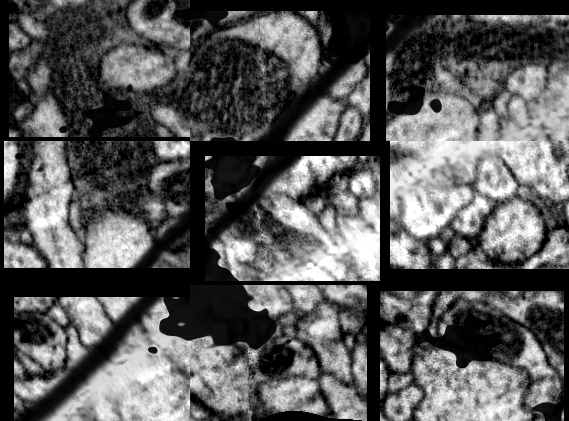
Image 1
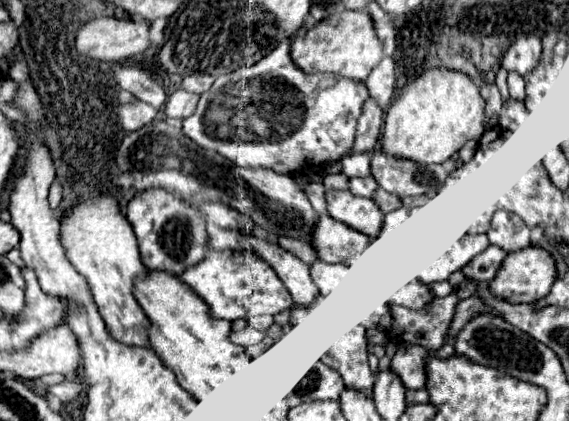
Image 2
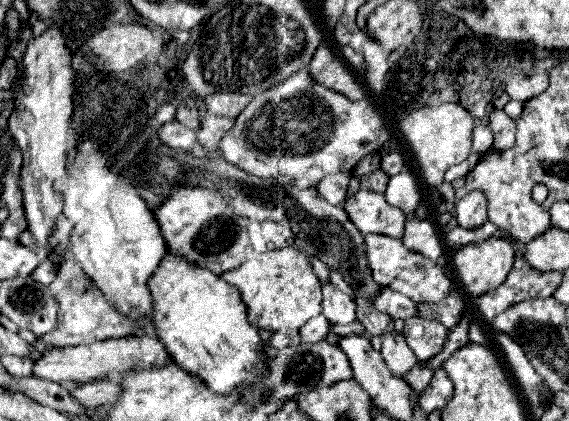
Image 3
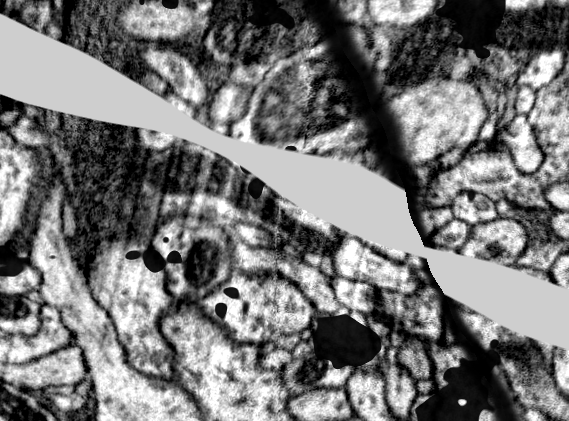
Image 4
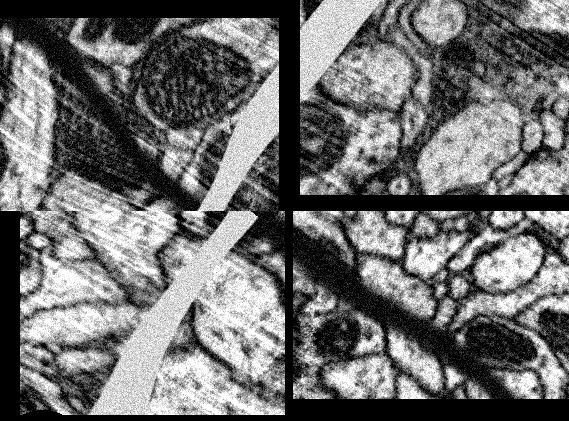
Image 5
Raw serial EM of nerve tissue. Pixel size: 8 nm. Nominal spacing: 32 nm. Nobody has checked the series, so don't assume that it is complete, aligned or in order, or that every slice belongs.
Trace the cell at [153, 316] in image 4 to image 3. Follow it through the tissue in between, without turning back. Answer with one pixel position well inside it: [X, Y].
[115, 238]

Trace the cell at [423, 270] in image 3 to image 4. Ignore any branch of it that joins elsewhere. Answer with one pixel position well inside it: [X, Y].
[353, 261]

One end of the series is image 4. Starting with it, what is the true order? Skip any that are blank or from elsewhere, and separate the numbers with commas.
4, 2, 1, 5, 3

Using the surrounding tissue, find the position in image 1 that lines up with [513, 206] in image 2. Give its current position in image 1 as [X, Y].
[500, 156]

